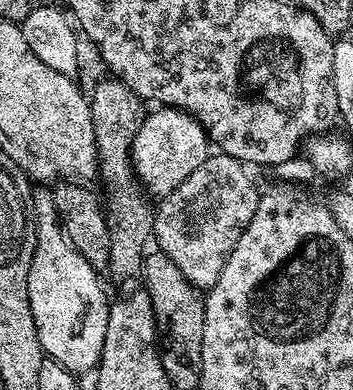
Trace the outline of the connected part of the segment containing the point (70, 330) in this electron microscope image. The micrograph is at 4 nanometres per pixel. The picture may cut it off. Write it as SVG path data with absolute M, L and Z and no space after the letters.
M39 189L33 195L33 222L35 224L35 252L29 265L29 309L33 309L33 321L37 325L37 337L46 358L76 373L94 372L105 345L105 329L109 321L109 298L99 284L100 272L81 253L73 249L59 221L52 192Z

